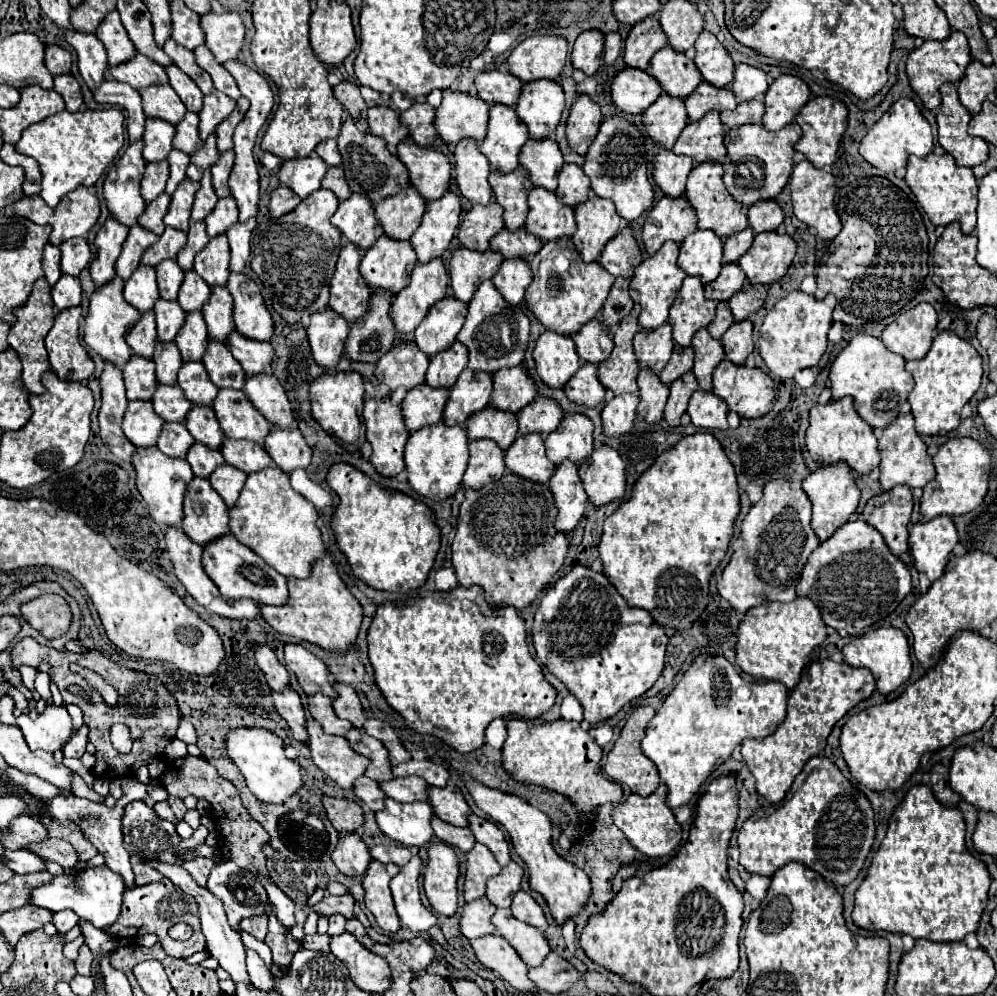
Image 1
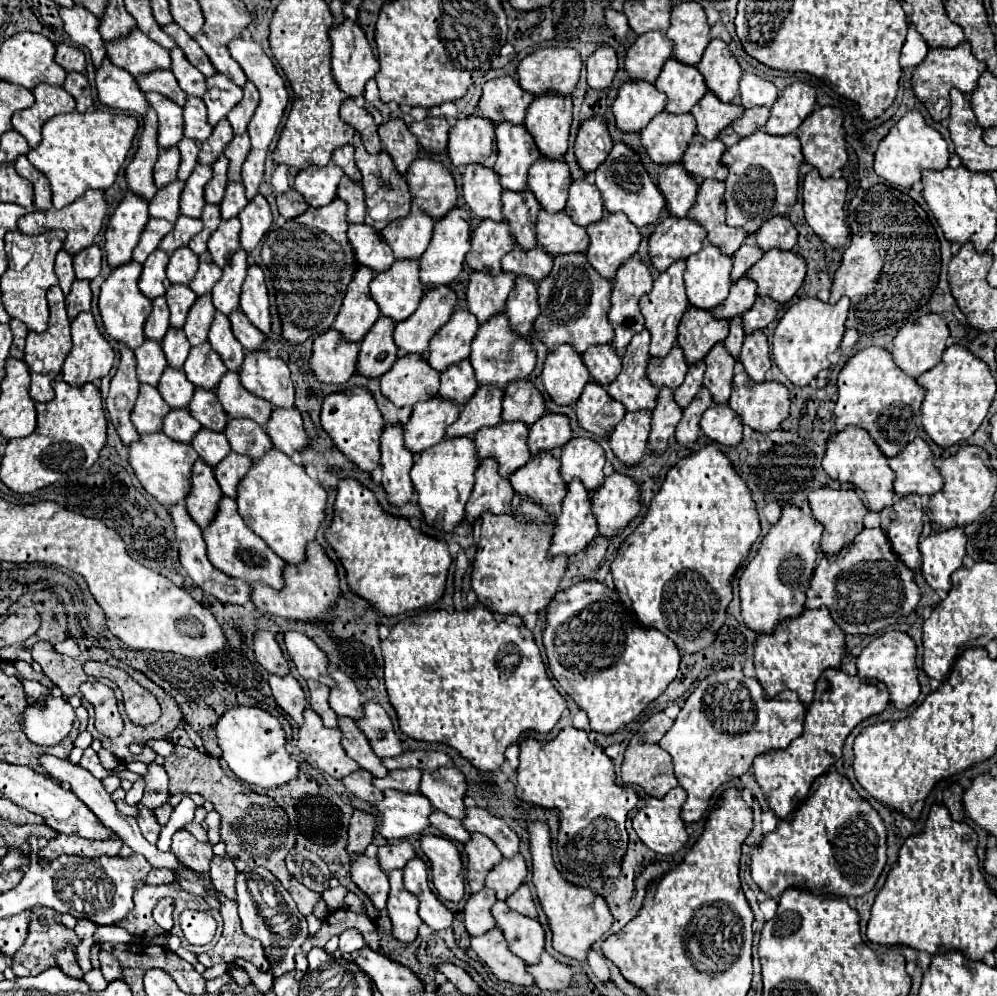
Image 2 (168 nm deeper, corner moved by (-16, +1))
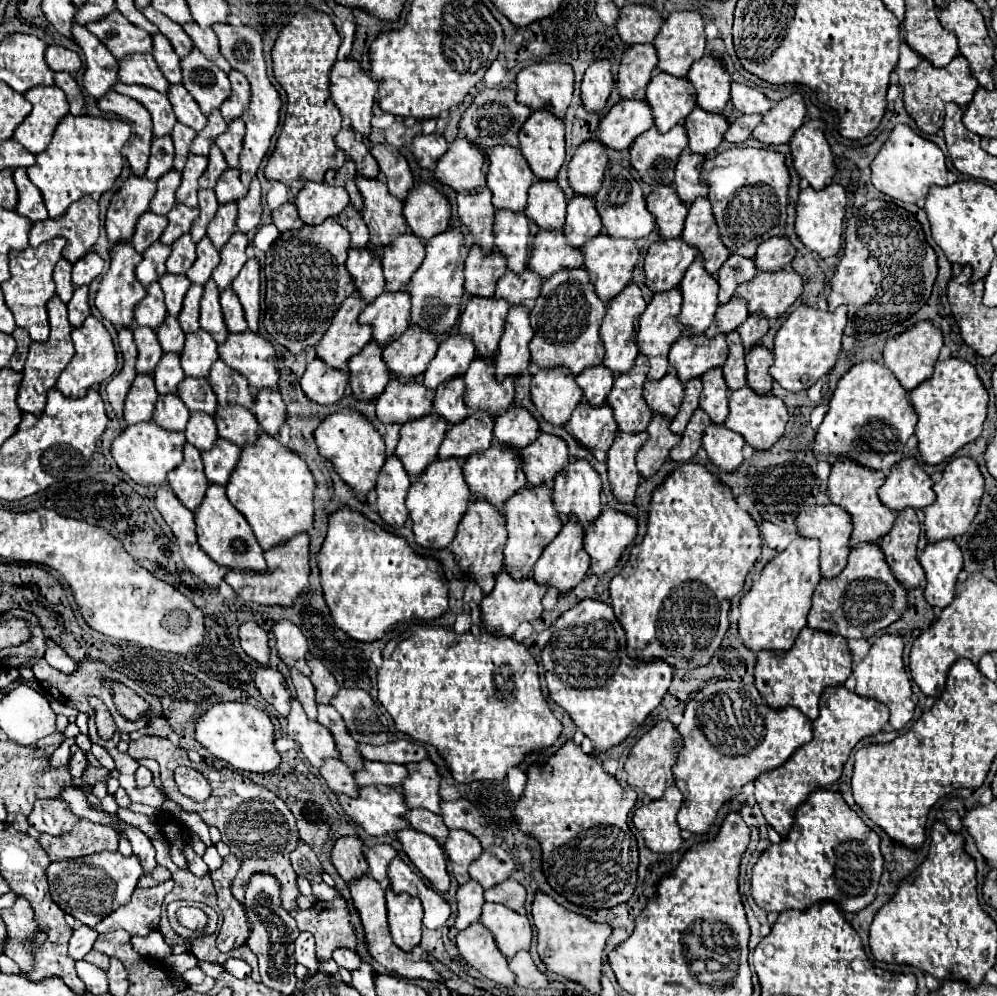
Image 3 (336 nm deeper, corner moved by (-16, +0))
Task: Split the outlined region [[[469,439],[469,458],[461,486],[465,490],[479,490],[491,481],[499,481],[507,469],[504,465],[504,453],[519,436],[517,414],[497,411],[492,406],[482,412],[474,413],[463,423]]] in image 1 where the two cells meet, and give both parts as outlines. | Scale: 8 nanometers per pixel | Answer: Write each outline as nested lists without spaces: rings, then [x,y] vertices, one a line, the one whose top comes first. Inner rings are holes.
[[[492,406],[468,417],[463,427],[466,429],[469,441],[492,440],[504,452],[519,436],[517,414],[497,411]]]
[[[488,439],[469,441],[469,458],[461,486],[465,490],[479,490],[491,481],[499,481],[507,469],[504,451]]]

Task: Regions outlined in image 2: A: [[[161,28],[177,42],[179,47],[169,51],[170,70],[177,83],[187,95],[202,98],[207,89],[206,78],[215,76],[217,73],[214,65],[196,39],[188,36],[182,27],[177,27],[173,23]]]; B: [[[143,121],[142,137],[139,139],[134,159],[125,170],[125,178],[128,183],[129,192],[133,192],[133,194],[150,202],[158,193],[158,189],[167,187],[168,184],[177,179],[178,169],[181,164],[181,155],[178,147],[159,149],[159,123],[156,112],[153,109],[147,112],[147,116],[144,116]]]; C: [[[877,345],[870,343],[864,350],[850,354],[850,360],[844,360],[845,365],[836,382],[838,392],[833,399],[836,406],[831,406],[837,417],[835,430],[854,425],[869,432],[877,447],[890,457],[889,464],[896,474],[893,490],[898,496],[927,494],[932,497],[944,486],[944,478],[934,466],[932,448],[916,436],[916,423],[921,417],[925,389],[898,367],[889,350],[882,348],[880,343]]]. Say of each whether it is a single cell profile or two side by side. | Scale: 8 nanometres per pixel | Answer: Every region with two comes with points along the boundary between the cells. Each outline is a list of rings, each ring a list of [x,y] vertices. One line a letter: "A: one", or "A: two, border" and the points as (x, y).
A: two, border (180, 47), (185, 58), (206, 77)
B: two, border (159, 149), (152, 173), (153, 181), (158, 188)
C: two, border (916, 437), (914, 436), (898, 453), (890, 458)

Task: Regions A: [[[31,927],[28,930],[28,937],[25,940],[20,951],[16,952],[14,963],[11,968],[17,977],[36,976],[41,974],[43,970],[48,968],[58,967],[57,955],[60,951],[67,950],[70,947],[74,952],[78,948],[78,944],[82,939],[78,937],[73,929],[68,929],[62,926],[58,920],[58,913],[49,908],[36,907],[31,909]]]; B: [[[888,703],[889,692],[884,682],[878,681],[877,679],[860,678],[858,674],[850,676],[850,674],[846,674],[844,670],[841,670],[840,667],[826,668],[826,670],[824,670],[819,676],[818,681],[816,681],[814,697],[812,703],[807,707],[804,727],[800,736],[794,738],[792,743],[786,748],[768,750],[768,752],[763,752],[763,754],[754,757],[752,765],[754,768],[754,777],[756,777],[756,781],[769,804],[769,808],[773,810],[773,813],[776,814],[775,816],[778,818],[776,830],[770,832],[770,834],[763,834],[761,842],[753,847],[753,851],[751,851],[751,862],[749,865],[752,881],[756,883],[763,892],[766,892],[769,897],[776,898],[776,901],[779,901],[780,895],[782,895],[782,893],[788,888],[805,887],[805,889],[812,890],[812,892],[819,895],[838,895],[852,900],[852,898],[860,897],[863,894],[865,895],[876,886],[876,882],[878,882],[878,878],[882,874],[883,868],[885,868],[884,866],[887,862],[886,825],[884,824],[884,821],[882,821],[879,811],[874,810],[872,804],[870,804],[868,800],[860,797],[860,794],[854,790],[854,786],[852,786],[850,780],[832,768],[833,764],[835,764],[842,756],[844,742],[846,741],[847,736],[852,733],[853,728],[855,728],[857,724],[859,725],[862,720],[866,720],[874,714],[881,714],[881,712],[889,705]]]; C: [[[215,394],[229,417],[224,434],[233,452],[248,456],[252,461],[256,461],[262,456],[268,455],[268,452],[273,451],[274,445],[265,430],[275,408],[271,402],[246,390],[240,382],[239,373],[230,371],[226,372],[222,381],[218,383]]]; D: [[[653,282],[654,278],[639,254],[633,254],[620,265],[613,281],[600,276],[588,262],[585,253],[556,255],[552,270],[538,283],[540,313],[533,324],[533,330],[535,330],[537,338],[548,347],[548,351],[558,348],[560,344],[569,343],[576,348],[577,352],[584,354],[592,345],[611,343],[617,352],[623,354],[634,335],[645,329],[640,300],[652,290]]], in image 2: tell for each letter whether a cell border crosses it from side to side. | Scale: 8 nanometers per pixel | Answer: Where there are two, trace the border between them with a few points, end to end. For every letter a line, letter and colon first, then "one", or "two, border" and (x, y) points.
A: one
B: two, border (832, 769), (821, 773), (810, 784), (805, 800), (796, 809), (786, 817), (778, 819)
C: two, border (229, 419), (253, 419), (264, 427)
D: two, border (613, 281), (607, 312), (607, 320), (613, 330), (611, 342)

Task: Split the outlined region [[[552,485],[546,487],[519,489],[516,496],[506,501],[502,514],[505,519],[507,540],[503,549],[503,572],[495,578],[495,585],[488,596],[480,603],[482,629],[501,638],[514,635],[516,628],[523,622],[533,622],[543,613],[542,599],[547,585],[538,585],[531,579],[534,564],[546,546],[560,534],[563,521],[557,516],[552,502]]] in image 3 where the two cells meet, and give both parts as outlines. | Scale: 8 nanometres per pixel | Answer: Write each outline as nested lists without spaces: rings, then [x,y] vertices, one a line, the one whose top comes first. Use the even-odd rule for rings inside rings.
[[[552,485],[546,487],[519,489],[516,496],[506,501],[502,514],[505,519],[507,540],[503,549],[503,572],[512,580],[531,578],[534,564],[546,546],[560,534],[563,521],[557,516],[552,502]]]
[[[500,572],[495,578],[495,585],[488,596],[484,596],[480,603],[482,629],[491,635],[501,638],[514,635],[516,628],[523,622],[533,622],[543,613],[542,599],[547,585],[538,585],[531,578],[512,580],[506,572]]]

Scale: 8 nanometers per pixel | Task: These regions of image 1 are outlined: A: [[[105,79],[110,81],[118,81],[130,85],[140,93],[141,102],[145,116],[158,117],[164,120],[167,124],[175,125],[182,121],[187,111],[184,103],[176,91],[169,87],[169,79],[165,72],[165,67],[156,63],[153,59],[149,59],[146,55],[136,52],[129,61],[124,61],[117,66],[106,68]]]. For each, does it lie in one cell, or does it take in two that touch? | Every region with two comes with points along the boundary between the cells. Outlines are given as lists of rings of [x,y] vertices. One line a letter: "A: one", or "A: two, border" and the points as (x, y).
A: two, border (168, 84), (149, 84), (138, 90)

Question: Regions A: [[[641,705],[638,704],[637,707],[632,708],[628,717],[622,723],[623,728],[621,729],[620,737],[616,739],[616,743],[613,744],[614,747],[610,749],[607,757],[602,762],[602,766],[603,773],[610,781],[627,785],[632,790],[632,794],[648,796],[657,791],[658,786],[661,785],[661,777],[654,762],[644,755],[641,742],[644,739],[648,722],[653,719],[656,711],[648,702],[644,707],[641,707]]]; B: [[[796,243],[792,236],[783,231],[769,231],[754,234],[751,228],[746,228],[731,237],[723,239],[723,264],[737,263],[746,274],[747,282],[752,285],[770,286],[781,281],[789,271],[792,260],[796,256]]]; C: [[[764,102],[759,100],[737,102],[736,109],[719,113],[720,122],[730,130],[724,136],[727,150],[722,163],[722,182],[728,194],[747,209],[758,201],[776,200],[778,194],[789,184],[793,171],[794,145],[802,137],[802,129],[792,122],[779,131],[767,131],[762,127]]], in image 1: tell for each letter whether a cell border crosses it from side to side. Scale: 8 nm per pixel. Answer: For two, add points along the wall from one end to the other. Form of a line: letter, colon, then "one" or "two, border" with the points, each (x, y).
A: one
B: two, border (755, 234), (751, 244), (737, 262)
C: two, border (760, 124), (747, 123), (730, 128)

